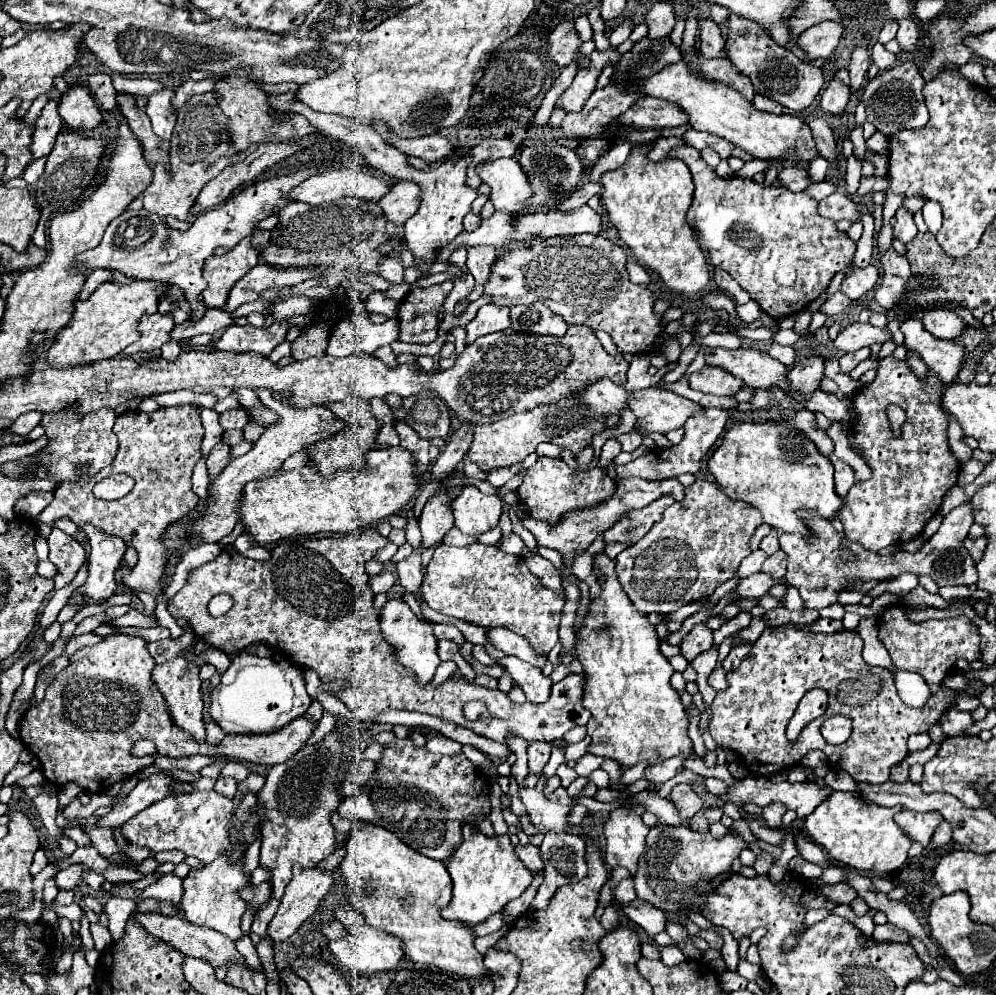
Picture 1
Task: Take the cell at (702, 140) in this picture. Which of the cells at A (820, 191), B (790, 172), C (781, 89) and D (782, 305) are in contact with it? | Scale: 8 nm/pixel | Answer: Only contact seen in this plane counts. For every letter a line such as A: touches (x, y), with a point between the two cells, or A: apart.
A: apart
B: apart
C: apart
D: touches (692, 146)

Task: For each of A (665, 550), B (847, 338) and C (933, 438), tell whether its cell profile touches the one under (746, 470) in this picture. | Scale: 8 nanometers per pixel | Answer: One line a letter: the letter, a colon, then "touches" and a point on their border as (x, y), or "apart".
A: touches (740, 498)
B: apart
C: touches (843, 507)

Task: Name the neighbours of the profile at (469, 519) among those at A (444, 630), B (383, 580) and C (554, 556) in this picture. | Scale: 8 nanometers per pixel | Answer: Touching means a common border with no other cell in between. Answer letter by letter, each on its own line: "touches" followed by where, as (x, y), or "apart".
A: apart
B: apart
C: apart

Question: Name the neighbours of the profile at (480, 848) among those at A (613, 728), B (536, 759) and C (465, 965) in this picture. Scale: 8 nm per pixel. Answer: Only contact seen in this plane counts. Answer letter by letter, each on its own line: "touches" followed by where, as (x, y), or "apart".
A: apart
B: apart
C: touches (450, 900)

